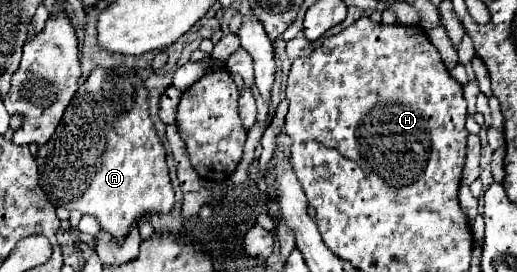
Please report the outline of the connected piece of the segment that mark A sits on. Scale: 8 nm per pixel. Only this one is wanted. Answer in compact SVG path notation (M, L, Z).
M96 67L92 69L90 77L80 85L80 89L76 91L76 95L72 97L70 105L66 107L64 111L64 117L58 125L58 129L54 131L54 137L42 145L38 149L38 173L40 173L40 179L38 179L38 185L40 189L46 193L46 197L50 197L50 201L60 207L60 203L68 209L68 211L80 211L80 213L88 213L92 217L98 219L100 223L100 229L110 233L114 237L114 241L122 243L128 235L128 229L140 219L140 217L146 217L146 215L164 215L164 213L170 213L172 205L174 205L174 191L172 191L172 185L170 185L170 175L168 175L168 167L166 167L166 151L156 135L156 129L154 129L154 123L150 119L150 113L148 113L148 101L146 101L146 89L142 85L142 79L140 75L134 71L134 69L128 69L128 67L112 67L112 69L102 69L102 67Z

